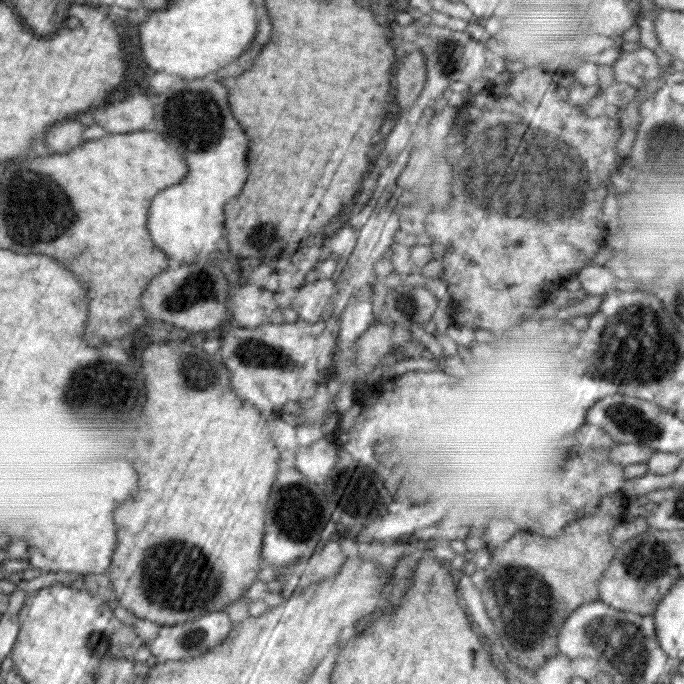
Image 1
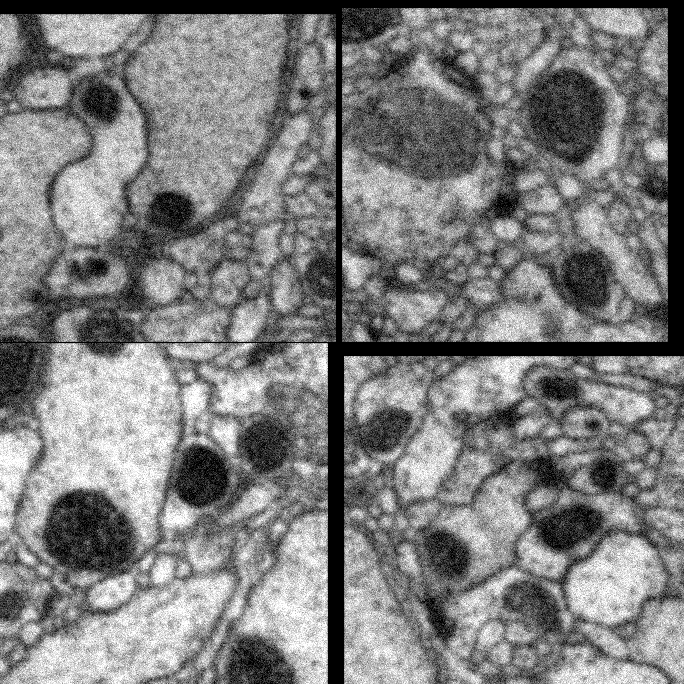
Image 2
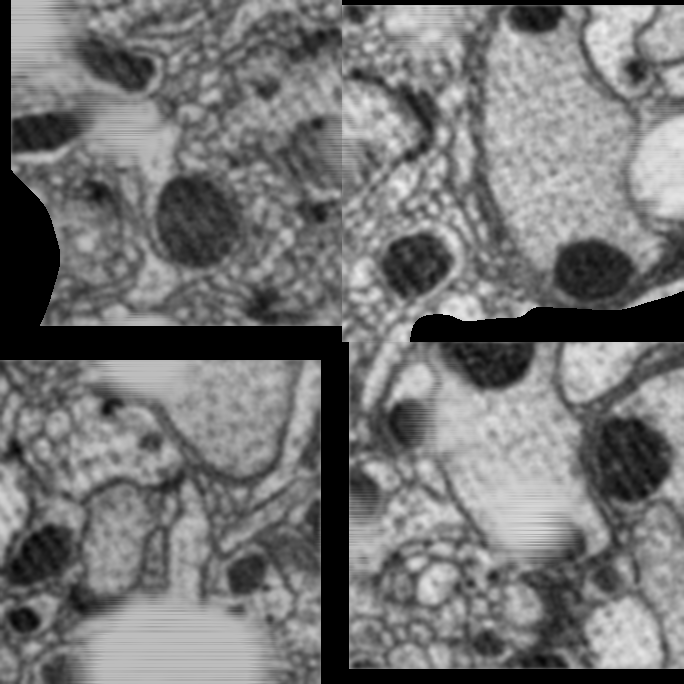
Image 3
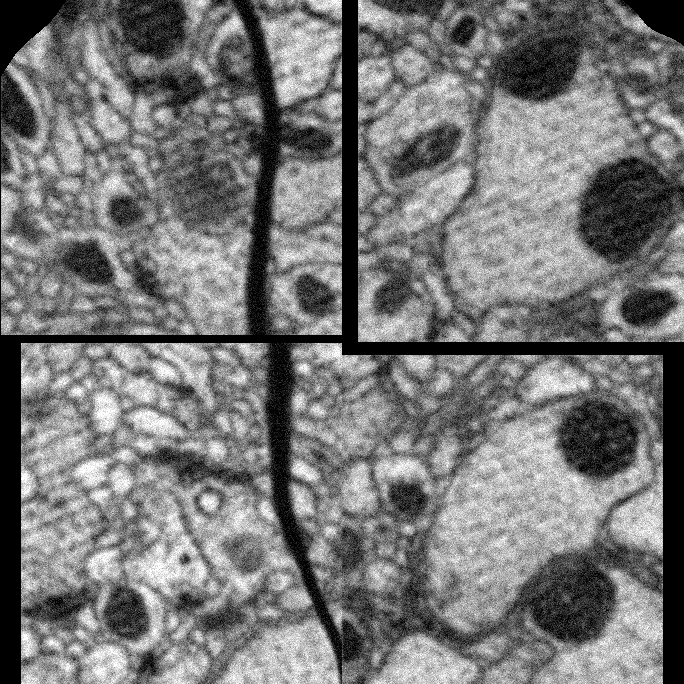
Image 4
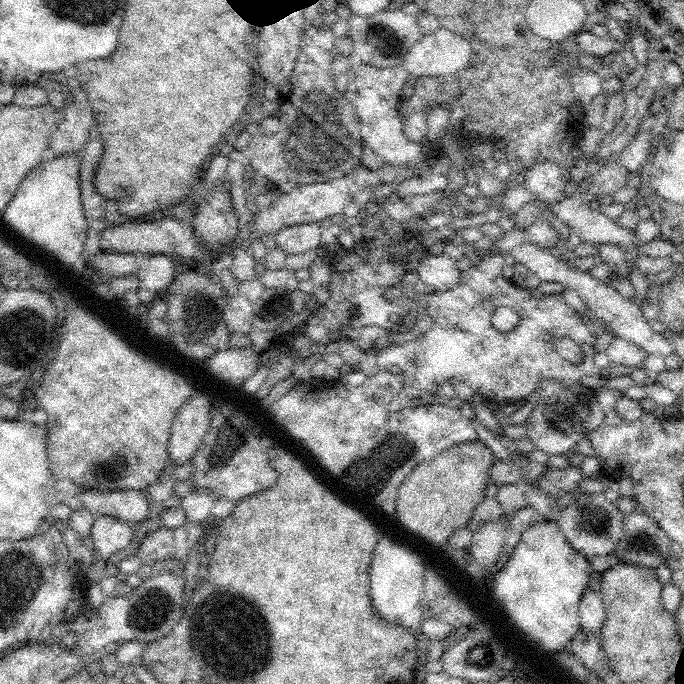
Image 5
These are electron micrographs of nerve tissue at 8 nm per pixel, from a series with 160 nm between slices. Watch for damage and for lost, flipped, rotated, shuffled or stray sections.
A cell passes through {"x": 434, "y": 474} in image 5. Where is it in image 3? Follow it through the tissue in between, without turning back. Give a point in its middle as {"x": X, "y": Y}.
{"x": 121, "y": 517}

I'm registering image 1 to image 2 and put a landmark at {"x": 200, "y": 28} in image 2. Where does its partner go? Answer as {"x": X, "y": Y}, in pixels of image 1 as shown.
{"x": 295, "y": 54}

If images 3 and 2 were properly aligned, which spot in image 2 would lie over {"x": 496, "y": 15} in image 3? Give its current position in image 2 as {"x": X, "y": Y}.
{"x": 207, "y": 221}

